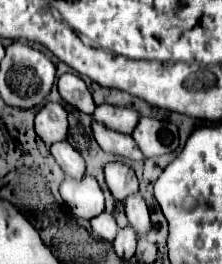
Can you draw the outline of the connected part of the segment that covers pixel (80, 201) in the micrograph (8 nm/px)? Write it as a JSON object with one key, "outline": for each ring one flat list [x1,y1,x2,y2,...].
{"outline":[[86,174,80,182,66,176,60,186,60,194,76,218,92,220,104,212,104,196,94,176]]}

